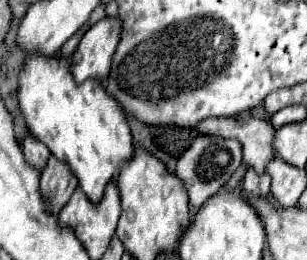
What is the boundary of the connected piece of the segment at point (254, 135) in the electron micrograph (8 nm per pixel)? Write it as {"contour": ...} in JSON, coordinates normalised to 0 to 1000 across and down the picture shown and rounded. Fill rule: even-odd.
{"contour":[[[779,438],[752,454],[674,454],[642,477],[642,508],[661,523],[772,531],[792,554],[792,623],[837,662],[857,662],[870,623],[896,600],[883,531],[896,500],[870,462],[824,454],[818,438]]]}

